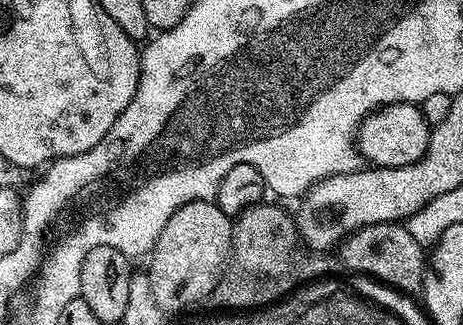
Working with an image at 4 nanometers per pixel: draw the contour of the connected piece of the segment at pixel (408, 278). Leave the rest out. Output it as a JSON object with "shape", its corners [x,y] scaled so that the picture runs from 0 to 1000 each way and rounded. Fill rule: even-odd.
{"shape":[[[857,683],[832,689],[797,689],[769,720],[752,720],[739,748],[741,806],[758,828],[760,846],[790,843],[797,855],[844,880],[862,902],[881,911],[905,911],[914,898],[914,858],[922,852],[927,815],[918,760],[901,751],[892,726],[883,726],[879,695]]]}

